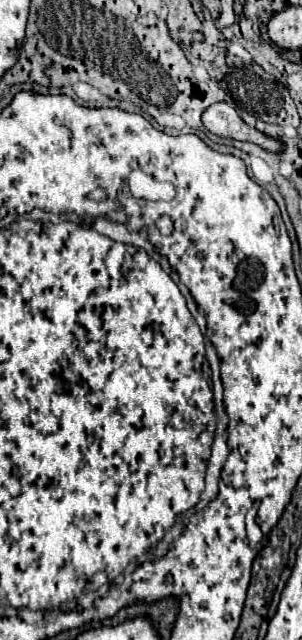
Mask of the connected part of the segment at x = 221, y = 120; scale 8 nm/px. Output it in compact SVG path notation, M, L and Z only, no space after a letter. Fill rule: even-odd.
M217 102L211 104L205 112L203 112L203 126L223 138L233 138L233 140L243 140L243 142L253 142L257 146L261 146L263 150L275 152L275 154L283 154L285 152L285 144L269 134L263 134L251 126L247 126L241 116L237 114L237 110L233 106L229 106L227 102Z

